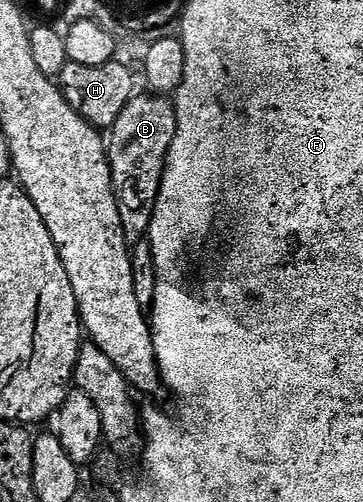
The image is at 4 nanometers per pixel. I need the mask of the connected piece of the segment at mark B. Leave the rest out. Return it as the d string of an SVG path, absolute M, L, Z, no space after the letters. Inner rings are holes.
M137 94L130 102L126 102L126 110L118 114L118 122L114 122L106 136L118 218L122 218L122 234L130 246L145 243L154 210L158 206L164 168L168 164L170 146L176 133L175 103L164 94L147 95Z

